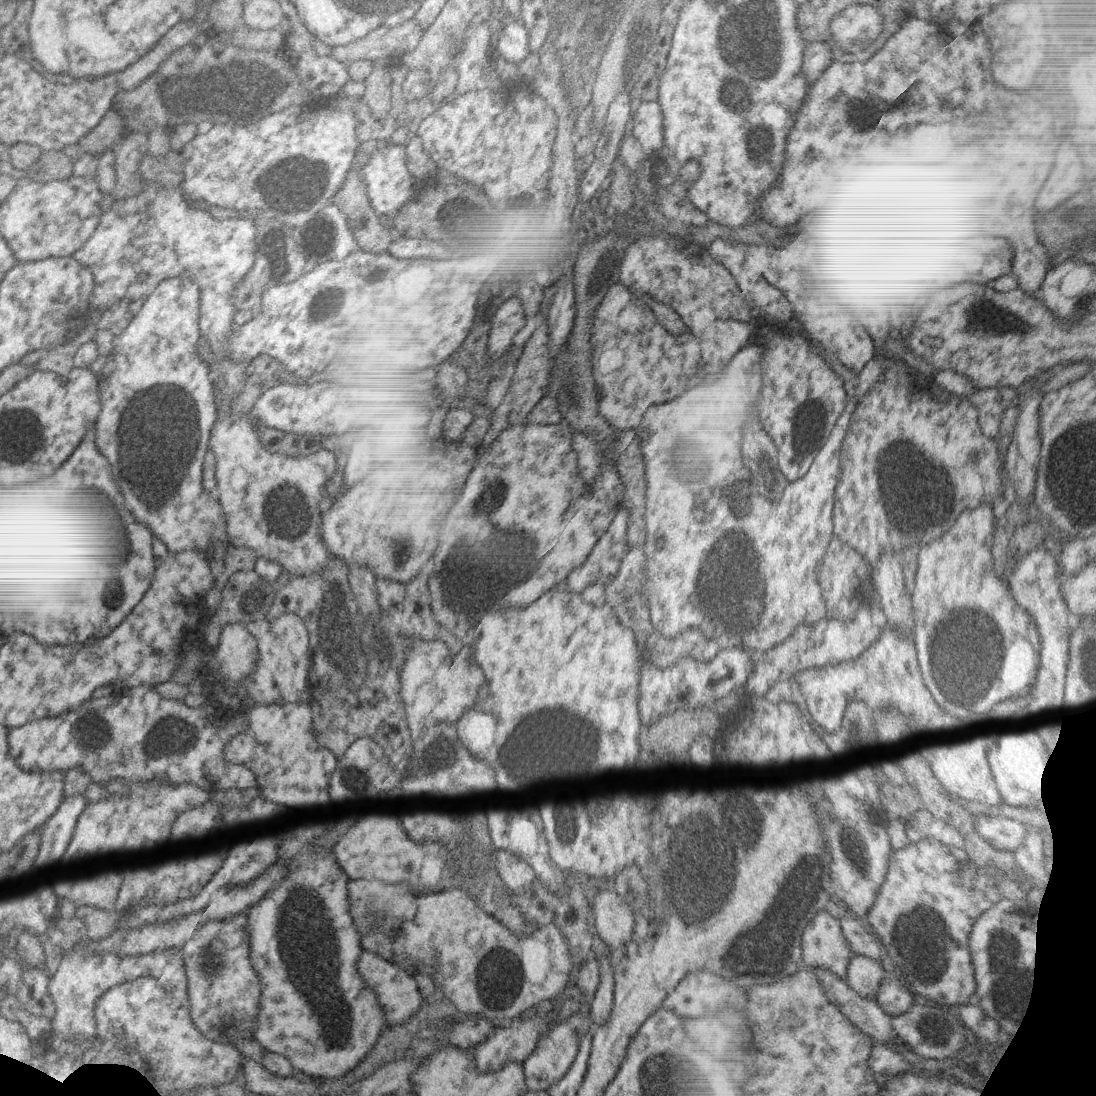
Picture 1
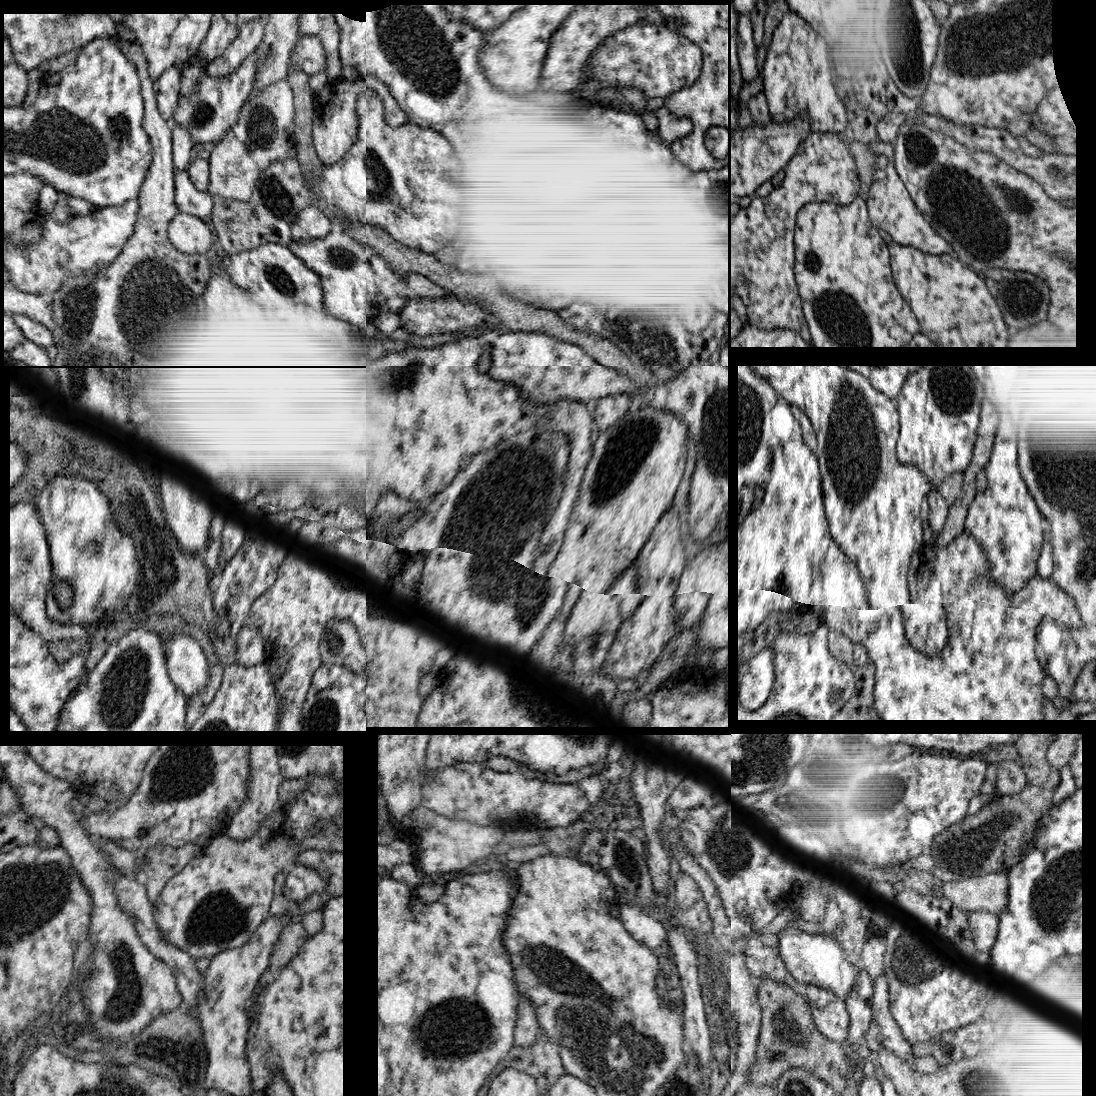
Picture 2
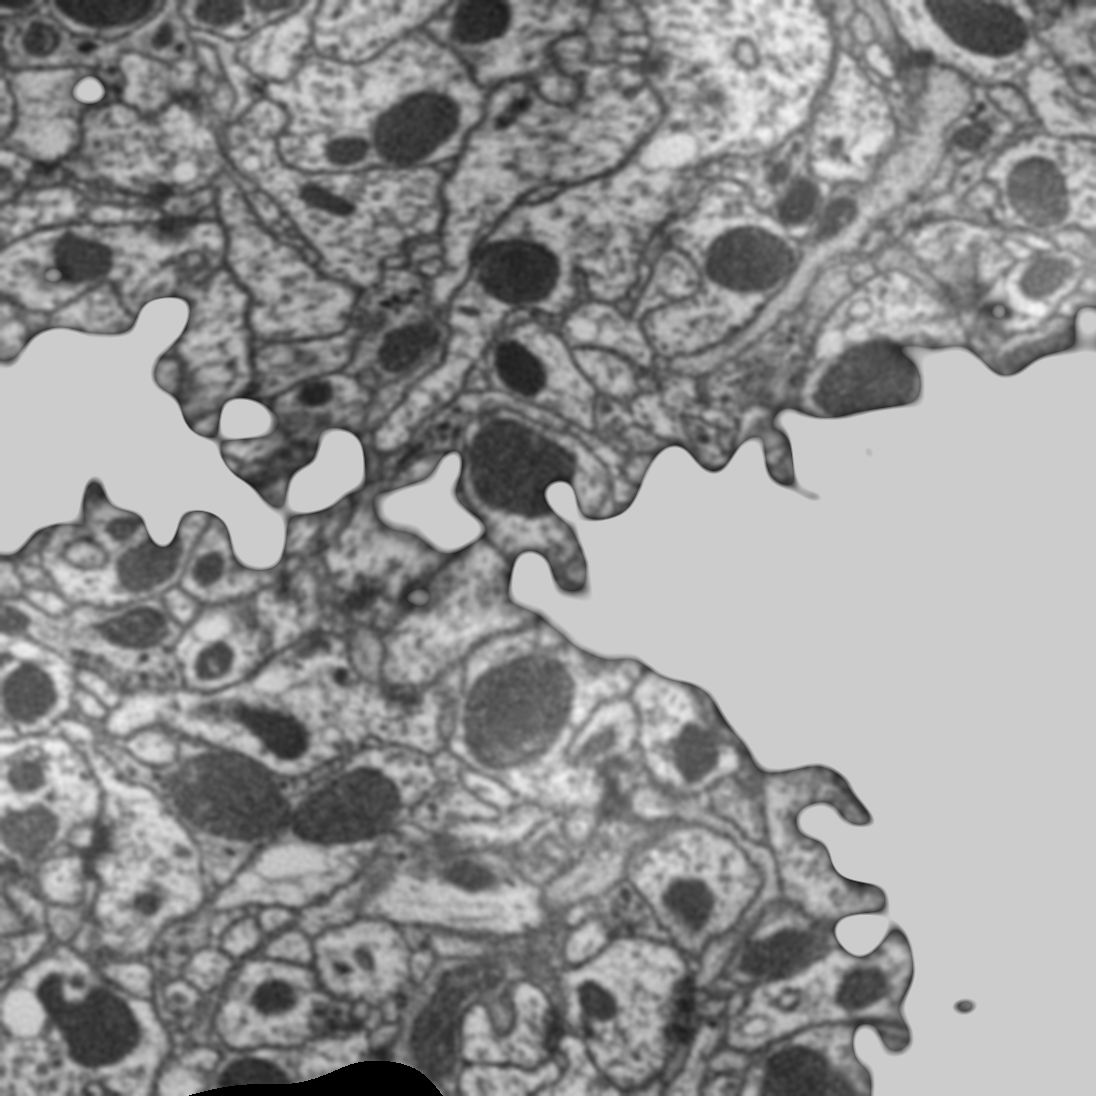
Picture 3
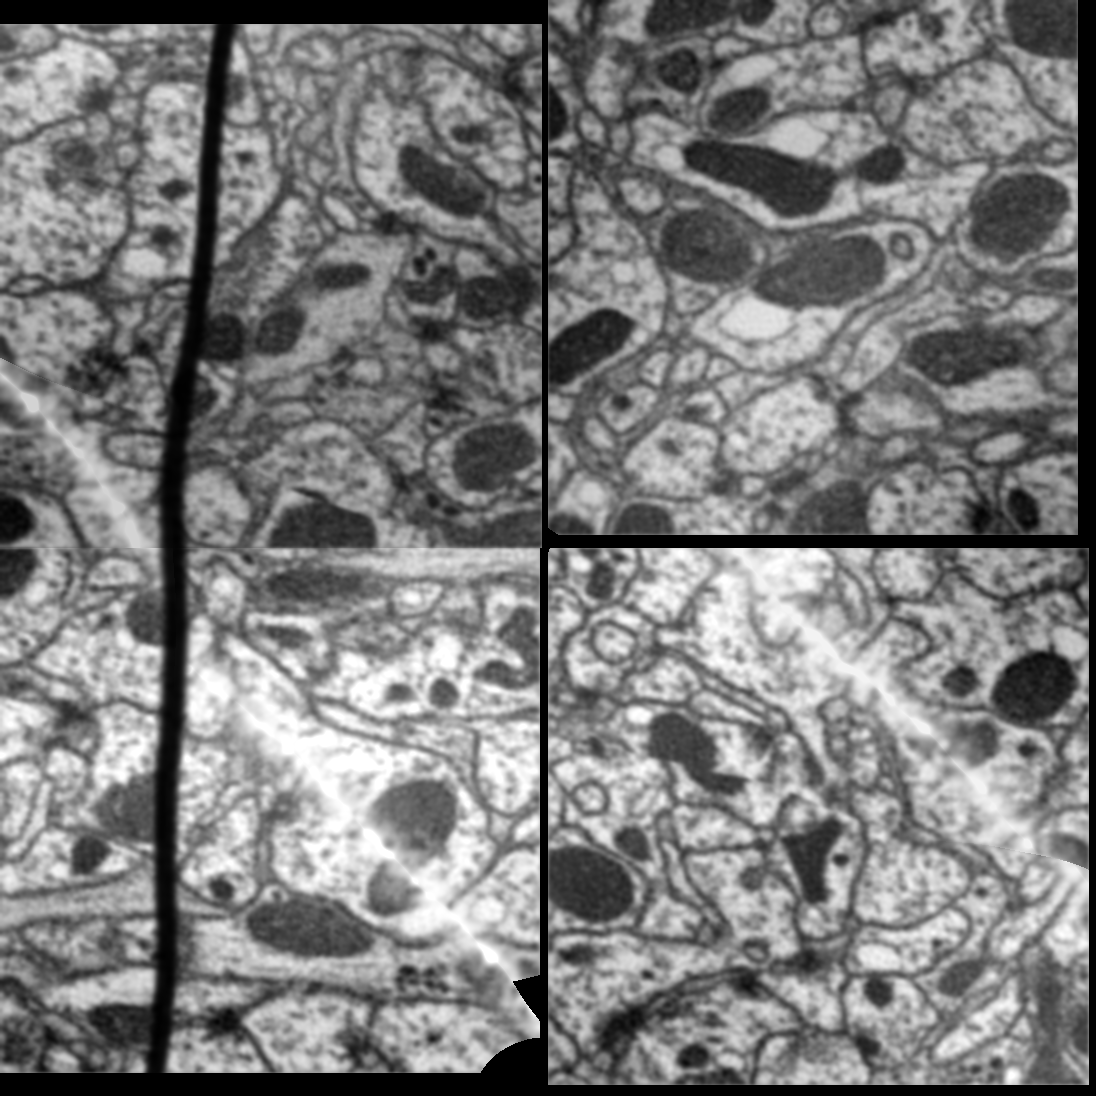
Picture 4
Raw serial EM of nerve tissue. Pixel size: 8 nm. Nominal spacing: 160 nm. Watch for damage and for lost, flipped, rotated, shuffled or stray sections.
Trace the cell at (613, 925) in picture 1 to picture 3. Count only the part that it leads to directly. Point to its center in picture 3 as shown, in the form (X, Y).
(154, 746)

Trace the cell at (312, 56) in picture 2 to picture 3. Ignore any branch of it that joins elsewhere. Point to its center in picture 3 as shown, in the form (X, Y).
(0, 580)

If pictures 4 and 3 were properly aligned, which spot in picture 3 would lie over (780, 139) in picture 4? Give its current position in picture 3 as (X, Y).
(260, 680)

